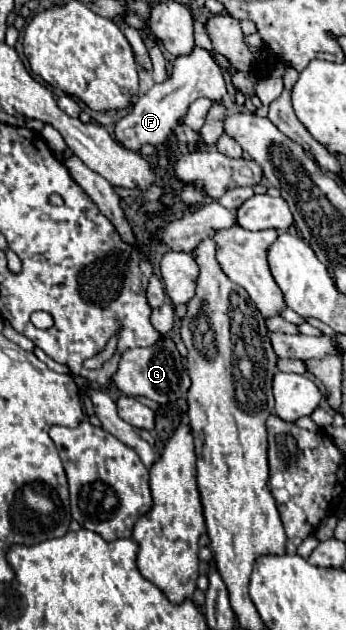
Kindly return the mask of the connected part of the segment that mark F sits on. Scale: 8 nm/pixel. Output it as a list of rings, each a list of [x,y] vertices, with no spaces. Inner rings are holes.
[[[193,46],[191,54],[187,56],[177,56],[173,62],[173,72],[171,78],[155,84],[147,94],[139,96],[137,104],[133,106],[133,110],[121,118],[115,126],[115,138],[121,146],[125,146],[127,150],[139,152],[139,148],[143,144],[153,144],[153,146],[161,146],[167,142],[167,138],[171,136],[173,126],[185,116],[189,104],[199,98],[205,96],[213,102],[219,102],[225,94],[225,82],[223,82],[223,74],[221,68],[217,66],[215,58],[201,46]]]

